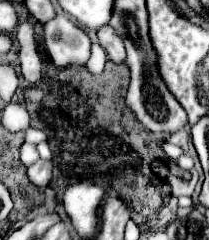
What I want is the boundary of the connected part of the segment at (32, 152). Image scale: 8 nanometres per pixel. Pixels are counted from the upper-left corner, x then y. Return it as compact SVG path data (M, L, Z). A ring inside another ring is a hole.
M23 143L23 147L21 147L21 161L29 167L29 165L33 165L37 159L39 159L39 153L37 153L35 145Z

